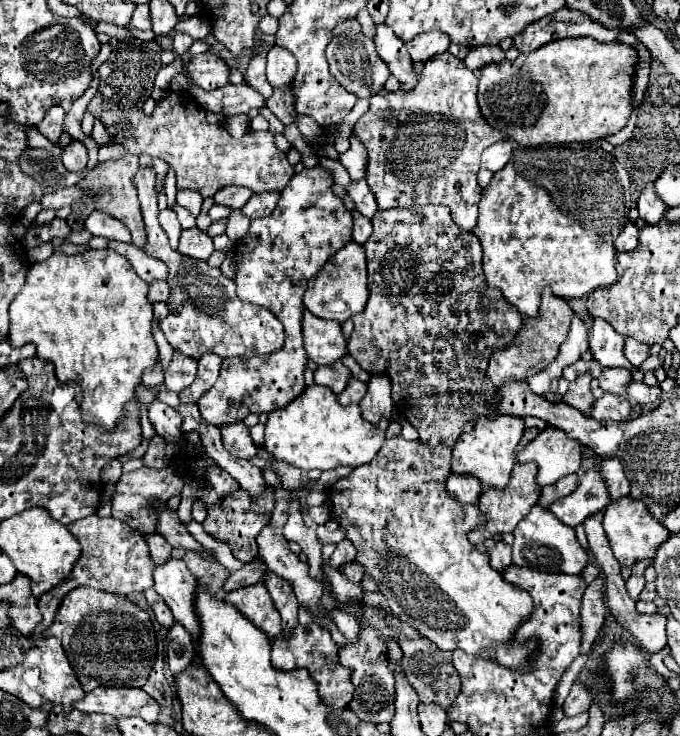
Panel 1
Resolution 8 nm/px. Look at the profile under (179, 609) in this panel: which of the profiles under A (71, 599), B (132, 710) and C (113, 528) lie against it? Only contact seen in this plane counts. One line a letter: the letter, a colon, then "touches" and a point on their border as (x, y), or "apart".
A: apart
B: apart
C: touches (152, 576)

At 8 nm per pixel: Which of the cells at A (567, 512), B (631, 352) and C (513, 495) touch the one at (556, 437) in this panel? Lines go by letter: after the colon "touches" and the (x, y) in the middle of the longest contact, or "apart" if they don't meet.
A: touches (581, 459)
B: apart
C: touches (537, 470)

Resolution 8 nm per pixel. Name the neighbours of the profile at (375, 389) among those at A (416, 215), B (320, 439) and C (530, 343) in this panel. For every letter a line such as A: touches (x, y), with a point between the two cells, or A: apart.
A: touches (390, 384)
B: touches (367, 420)
C: apart

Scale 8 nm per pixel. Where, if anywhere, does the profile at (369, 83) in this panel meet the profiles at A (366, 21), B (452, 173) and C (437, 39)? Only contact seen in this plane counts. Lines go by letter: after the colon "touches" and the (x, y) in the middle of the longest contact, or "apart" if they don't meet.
A: touches (366, 36)
B: touches (376, 93)
C: apart

